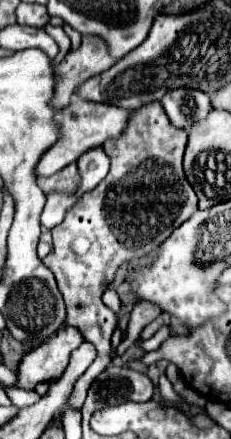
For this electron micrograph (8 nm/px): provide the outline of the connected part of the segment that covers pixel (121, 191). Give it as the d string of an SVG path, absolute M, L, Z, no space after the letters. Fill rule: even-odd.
M146 104L132 116L132 128L120 140L104 144L110 158L110 172L56 228L52 228L54 248L42 262L56 276L66 302L66 324L80 330L84 340L92 342L98 358L78 378L72 392L72 406L80 408L88 384L110 364L110 336L116 330L116 314L102 302L104 290L112 284L116 270L132 258L156 250L184 220L198 210L198 196L184 176L182 158L186 150L186 132L168 124L160 104Z

